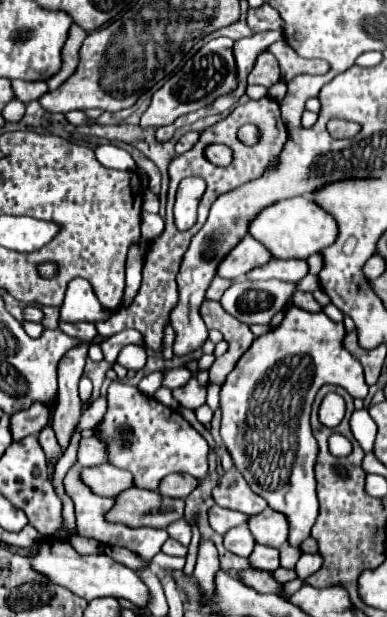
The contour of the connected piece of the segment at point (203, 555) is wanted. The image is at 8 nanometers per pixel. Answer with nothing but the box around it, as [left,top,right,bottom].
[194,539,220,601]

